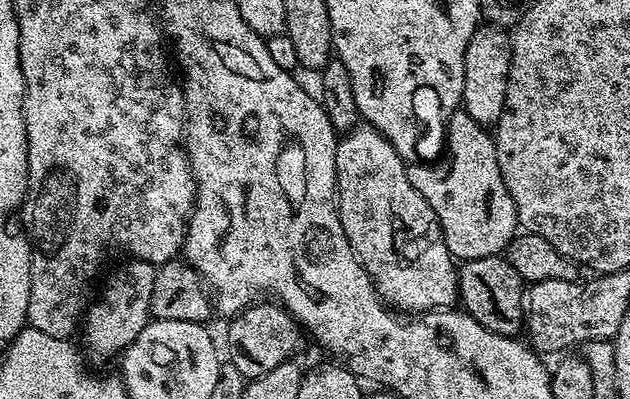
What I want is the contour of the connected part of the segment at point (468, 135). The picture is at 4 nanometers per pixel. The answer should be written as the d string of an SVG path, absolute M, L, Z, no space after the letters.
M457 110L449 117L447 123L447 153L436 164L419 164L415 162L408 167L407 177L413 182L413 190L429 202L433 214L443 231L445 246L456 261L464 262L489 258L506 253L508 244L515 239L519 228L517 206L505 186L501 166L497 162L494 135L484 125L473 122L465 110Z

